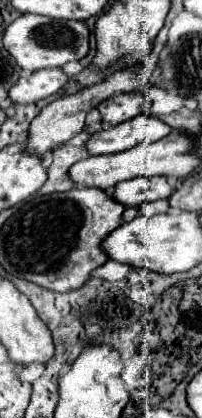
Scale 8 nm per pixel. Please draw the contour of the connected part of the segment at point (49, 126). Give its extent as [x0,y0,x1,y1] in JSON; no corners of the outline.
[27,69,131,155]

